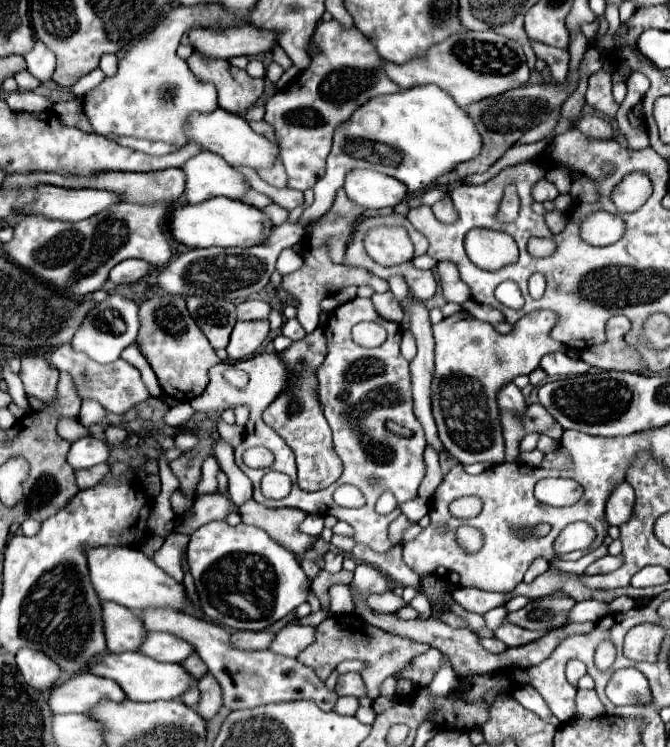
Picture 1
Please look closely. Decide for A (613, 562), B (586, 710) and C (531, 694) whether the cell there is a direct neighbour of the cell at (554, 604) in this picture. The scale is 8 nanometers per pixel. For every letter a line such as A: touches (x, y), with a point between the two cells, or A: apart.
A: apart
B: apart
C: apart

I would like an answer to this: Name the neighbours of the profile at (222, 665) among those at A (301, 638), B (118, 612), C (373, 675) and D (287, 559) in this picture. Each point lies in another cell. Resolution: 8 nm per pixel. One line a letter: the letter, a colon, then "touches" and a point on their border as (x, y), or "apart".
A: touches (282, 654)
B: touches (143, 622)
C: touches (311, 668)
D: touches (217, 623)

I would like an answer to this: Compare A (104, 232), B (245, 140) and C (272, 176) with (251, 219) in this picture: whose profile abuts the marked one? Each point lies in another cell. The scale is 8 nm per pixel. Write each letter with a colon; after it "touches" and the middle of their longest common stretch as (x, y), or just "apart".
A: touches (171, 215)
B: apart
C: apart

